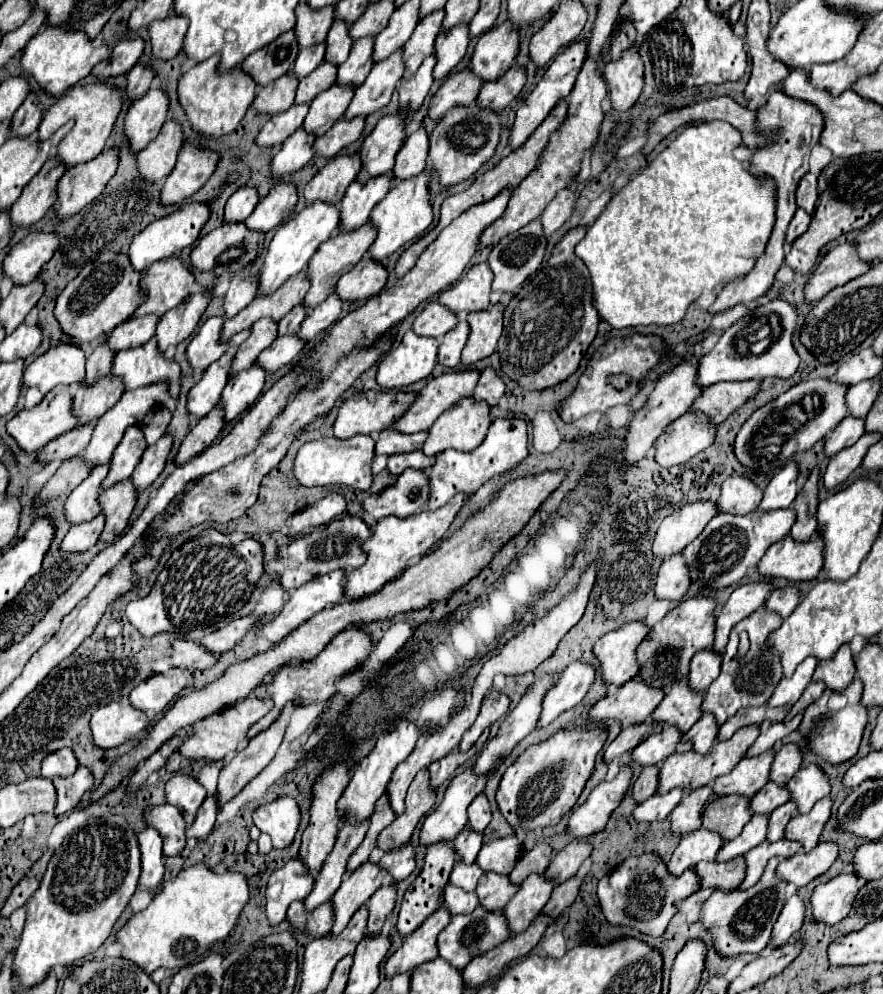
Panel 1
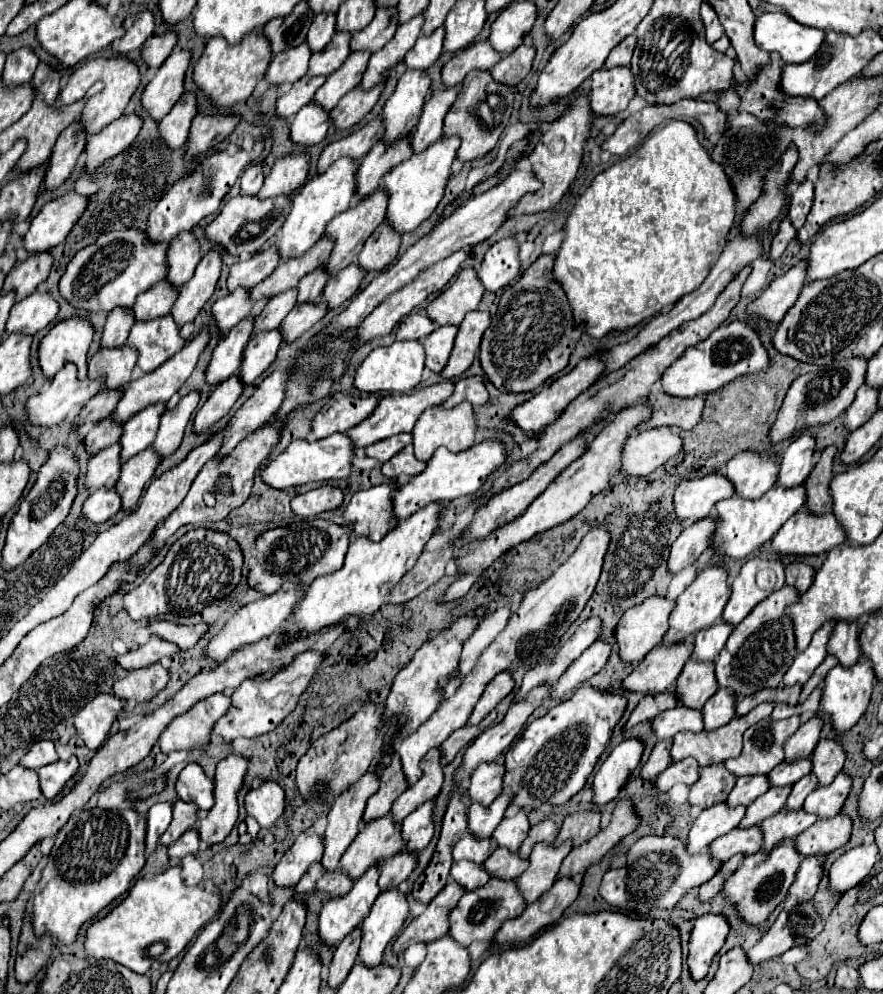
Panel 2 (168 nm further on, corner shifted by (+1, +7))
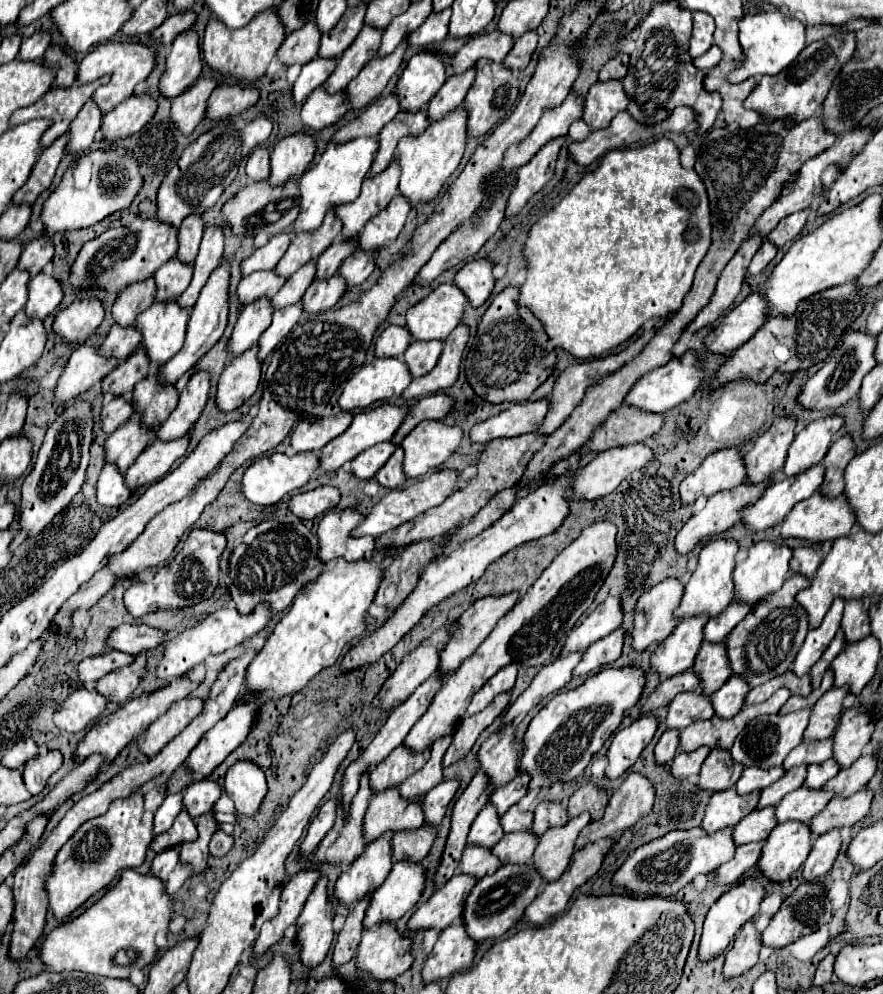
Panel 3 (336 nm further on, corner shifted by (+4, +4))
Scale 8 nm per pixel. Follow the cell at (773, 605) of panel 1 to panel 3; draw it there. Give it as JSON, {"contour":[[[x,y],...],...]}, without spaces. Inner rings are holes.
{"contour":[[[800,546],[794,550],[794,556],[790,560],[790,572],[802,574],[804,578],[812,578],[820,566],[822,552],[814,546]]]}

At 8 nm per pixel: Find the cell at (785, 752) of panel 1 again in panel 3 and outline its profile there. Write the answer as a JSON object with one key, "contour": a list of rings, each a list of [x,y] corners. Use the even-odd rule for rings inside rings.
{"contour":[[[830,688],[814,706],[810,714],[810,722],[804,730],[804,740],[826,740],[832,736],[838,716],[844,708],[844,698],[848,694],[848,688]]]}

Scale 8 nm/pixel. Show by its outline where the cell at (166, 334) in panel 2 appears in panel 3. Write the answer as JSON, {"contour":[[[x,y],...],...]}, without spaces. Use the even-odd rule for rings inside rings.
{"contour":[[[168,300],[162,304],[154,302],[136,318],[134,328],[142,334],[142,346],[150,364],[166,364],[184,346],[188,316],[190,312],[180,308],[176,300]]]}

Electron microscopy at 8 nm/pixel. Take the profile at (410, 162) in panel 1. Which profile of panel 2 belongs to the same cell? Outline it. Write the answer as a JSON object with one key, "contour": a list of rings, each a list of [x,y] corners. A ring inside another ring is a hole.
{"contour":[[[463,83],[453,85],[453,87],[445,87],[441,91],[435,91],[427,99],[427,103],[423,107],[423,115],[419,119],[419,125],[417,125],[415,133],[411,135],[415,153],[423,151],[427,145],[435,143],[443,135],[443,119],[445,119],[447,111],[453,107],[461,87],[463,87]]]}

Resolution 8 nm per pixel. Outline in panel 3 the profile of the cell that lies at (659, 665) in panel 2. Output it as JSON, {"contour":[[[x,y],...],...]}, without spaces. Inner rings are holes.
{"contour":[[[694,616],[682,620],[676,630],[654,650],[650,664],[660,678],[676,676],[694,664],[696,652],[704,640],[702,628],[708,616]]]}

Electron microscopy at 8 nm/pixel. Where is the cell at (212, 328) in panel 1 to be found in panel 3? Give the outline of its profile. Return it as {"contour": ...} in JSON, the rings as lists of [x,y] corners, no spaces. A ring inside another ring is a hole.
{"contour":[[[254,272],[246,278],[242,278],[242,282],[238,284],[238,300],[240,300],[240,308],[246,308],[250,302],[254,302],[256,298],[264,296],[268,290],[270,292],[278,292],[282,288],[286,280],[276,276],[274,272]]]}

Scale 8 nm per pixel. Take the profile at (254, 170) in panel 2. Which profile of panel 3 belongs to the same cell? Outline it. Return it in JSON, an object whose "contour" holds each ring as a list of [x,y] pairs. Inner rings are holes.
{"contour":[[[256,148],[246,162],[246,174],[250,180],[260,182],[270,176],[270,152],[266,148]]]}

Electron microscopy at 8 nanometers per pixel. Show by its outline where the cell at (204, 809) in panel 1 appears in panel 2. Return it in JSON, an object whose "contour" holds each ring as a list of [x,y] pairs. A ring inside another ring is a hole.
{"contour":[[[189,829],[179,841],[169,847],[169,859],[183,859],[189,853],[197,853],[199,849],[199,833],[197,829]]]}

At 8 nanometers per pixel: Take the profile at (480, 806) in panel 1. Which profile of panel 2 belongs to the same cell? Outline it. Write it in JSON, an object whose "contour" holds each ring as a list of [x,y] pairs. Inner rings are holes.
{"contour":[[[495,759],[491,763],[479,763],[469,779],[471,801],[477,801],[481,805],[491,805],[491,801],[503,789],[503,775],[505,775],[503,761]]]}

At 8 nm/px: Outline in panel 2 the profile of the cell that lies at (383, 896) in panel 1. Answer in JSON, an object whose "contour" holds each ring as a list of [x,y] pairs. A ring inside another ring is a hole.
{"contour":[[[407,849],[385,859],[385,863],[381,865],[381,875],[379,875],[381,891],[393,889],[395,885],[403,883],[403,879],[407,879],[415,867],[417,867],[417,853]]]}

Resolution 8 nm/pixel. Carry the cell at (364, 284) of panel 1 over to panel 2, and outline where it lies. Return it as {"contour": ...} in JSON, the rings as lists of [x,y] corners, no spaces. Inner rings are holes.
{"contour":[[[385,219],[365,241],[357,263],[365,271],[381,271],[395,261],[399,245],[401,245],[401,235],[395,229],[391,229],[391,225],[387,225]]]}

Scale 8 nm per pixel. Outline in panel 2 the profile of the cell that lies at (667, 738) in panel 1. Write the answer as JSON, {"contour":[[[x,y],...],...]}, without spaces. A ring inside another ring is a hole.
{"contour":[[[673,707],[659,713],[653,719],[653,731],[659,741],[673,739],[679,731],[701,731],[703,729],[703,715],[699,709],[689,707]]]}

